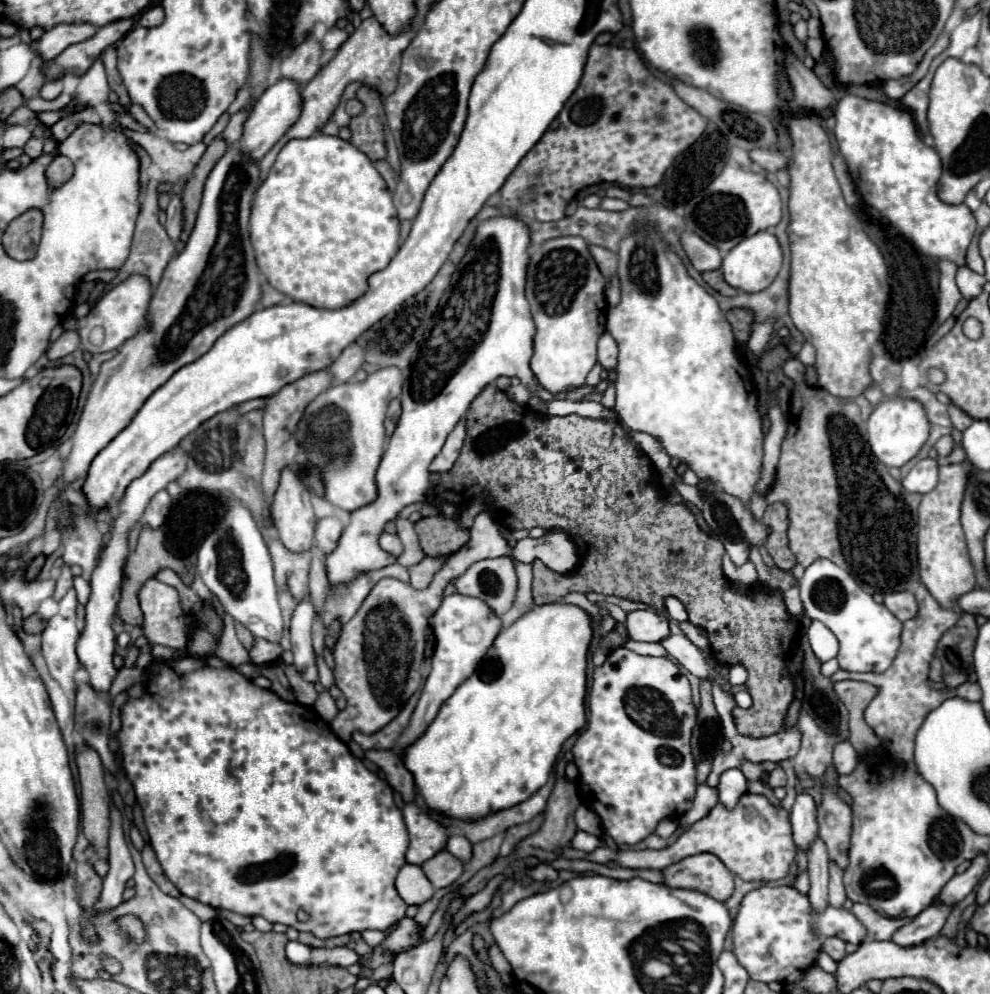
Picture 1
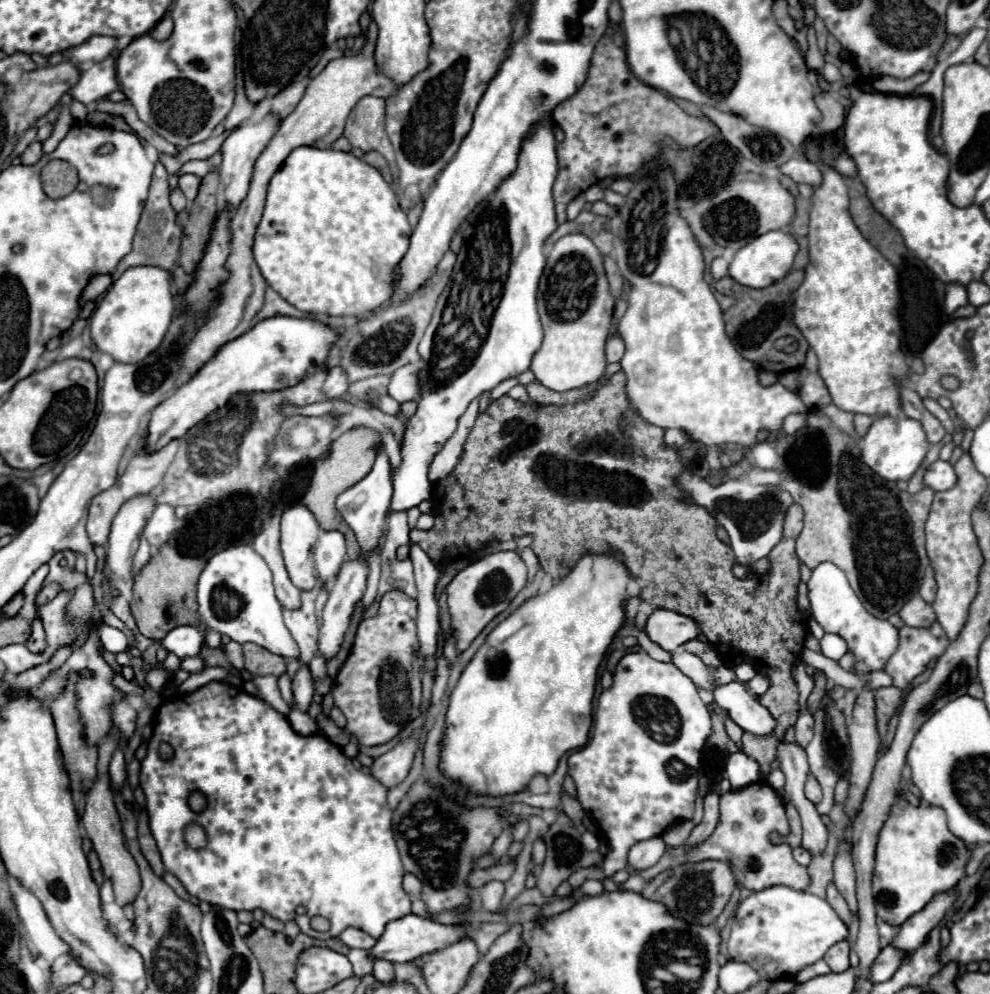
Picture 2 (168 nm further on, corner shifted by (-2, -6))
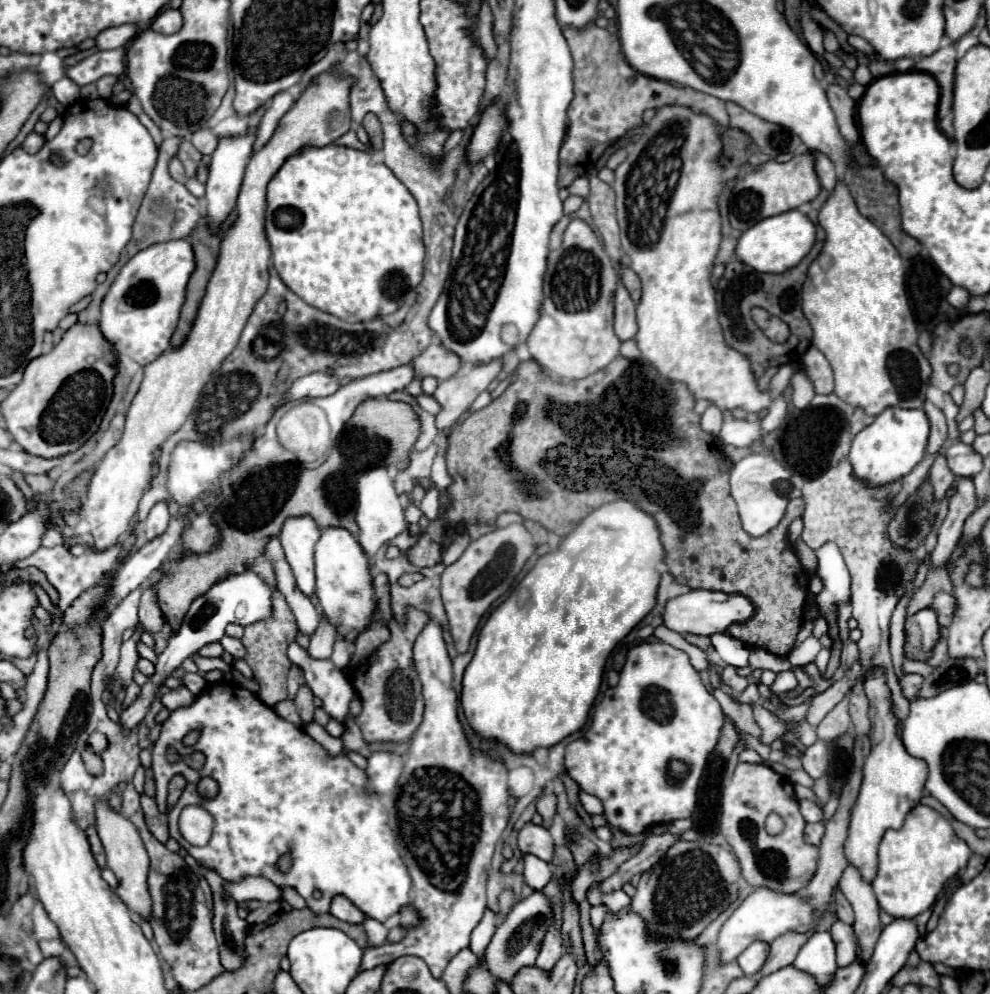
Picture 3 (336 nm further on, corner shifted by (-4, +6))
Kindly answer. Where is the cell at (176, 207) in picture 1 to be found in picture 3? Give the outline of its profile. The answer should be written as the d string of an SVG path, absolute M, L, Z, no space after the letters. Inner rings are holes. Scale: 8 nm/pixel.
M173 156L173 158L171 158L171 162L169 162L169 174L171 174L177 182L185 182L185 180L187 180L187 178L185 178L183 164L177 160L177 156Z

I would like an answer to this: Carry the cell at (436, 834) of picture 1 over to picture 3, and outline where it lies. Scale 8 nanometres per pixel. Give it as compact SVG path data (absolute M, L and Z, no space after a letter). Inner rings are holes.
M429 620L423 632L417 636L413 646L415 670L419 674L423 686L423 702L425 714L417 732L411 738L409 754L405 758L399 798L397 806L393 806L393 818L389 818L389 828L395 832L399 854L411 874L413 880L413 900L409 906L417 912L419 924L407 930L403 942L397 944L381 944L381 948L365 948L361 970L375 968L379 964L391 964L399 956L419 956L427 962L431 974L439 978L449 964L449 960L461 950L469 946L469 936L473 928L479 924L483 910L487 908L485 884L487 870L491 864L493 850L507 828L511 810L509 810L509 790L507 790L507 768L501 760L489 758L481 750L473 750L465 730L457 718L457 692L453 688L453 666L445 648L441 628Z

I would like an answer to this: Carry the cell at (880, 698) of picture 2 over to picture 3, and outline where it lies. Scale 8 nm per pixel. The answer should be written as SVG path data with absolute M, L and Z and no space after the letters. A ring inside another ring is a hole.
M905 674L903 678L901 678L901 688L903 688L903 694L907 696L907 698L915 698L917 696L917 692L921 690L921 684L923 684L923 676L919 676L919 674Z

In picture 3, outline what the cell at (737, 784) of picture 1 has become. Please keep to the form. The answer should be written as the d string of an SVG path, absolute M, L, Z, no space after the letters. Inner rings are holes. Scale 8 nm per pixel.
M755 704L753 716L761 728L761 742L763 744L771 744L779 736L785 734L785 724L781 724L781 720L777 720L777 716L773 716L773 712L769 712L767 708L761 708L759 704Z

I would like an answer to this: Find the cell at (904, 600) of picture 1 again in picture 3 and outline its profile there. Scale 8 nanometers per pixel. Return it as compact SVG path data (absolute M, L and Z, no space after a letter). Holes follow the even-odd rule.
M939 592L931 604L935 610L937 610L937 616L939 616L939 624L943 628L949 628L951 620L953 620L953 612L957 608L957 600L951 596L951 594L945 594L945 592Z

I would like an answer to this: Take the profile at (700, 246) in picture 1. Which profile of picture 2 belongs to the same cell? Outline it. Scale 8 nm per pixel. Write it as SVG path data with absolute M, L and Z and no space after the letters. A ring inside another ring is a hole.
M715 258L715 260L711 262L711 274L713 274L715 280L727 276L727 270L729 270L729 262L727 262L725 258Z

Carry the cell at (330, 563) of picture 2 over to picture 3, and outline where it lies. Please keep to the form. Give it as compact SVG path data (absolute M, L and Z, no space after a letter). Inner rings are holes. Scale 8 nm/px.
M323 528L315 544L315 596L323 618L337 628L337 634L349 644L371 626L377 608L373 588L373 568L359 540L345 528Z

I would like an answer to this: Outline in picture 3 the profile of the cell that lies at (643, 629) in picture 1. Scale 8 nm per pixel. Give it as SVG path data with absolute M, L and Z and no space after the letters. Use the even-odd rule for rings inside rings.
M691 590L683 596L677 596L673 600L667 602L665 612L663 612L663 620L665 626L679 632L679 634L703 634L703 636L711 636L711 634L725 634L727 628L731 624L743 624L745 620L749 620L755 614L755 606L747 596L741 596L737 592L733 594L725 594L725 592L713 592L713 590Z

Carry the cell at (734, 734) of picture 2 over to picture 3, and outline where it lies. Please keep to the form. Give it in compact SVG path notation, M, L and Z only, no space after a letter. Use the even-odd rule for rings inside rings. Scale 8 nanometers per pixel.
M725 666L723 668L723 682L727 684L727 686L731 686L731 688L735 688L735 690L739 690L739 692L743 692L745 688L747 688L747 678L743 678L743 676L739 676L737 674L737 670L735 670L735 666Z

